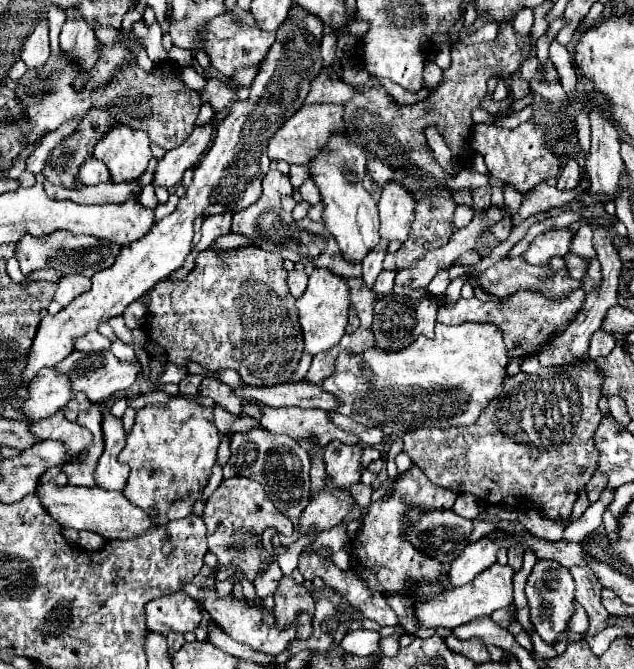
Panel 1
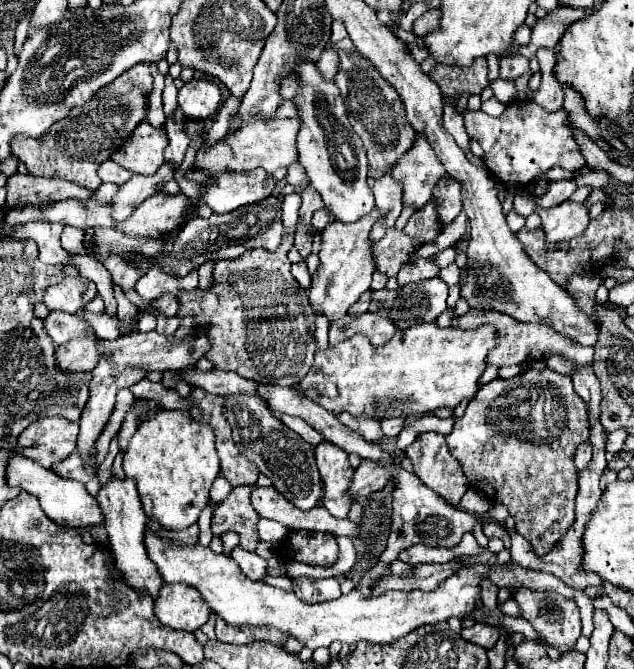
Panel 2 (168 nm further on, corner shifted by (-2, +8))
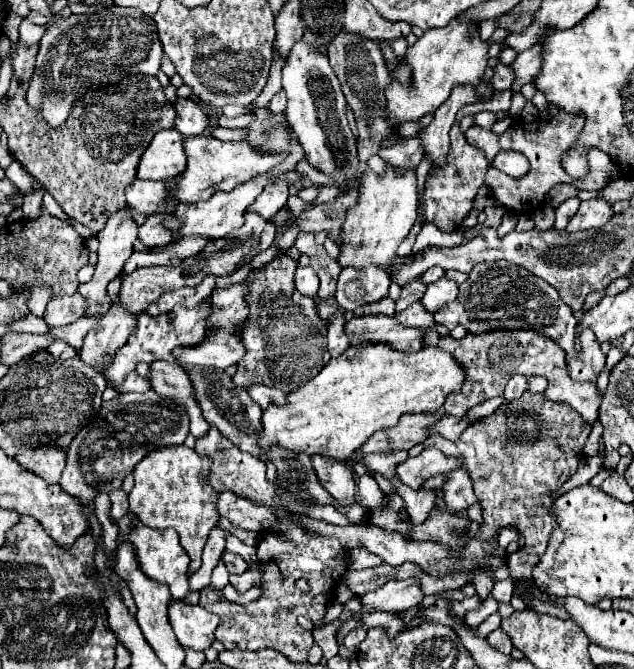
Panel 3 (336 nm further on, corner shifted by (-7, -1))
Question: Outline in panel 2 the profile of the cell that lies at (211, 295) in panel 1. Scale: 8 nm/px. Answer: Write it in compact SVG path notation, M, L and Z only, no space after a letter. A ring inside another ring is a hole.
M298 215L284 217L286 235L280 243L280 247L272 253L266 249L250 249L250 253L244 253L236 259L222 259L214 263L214 283L210 289L192 289L192 291L180 291L178 293L178 319L194 317L202 329L206 329L206 337L210 341L210 349L206 351L206 359L214 363L216 369L222 371L236 371L238 375L246 379L254 379L264 385L284 385L290 387L298 383L310 369L316 341L314 341L314 311L308 303L306 291L294 281L290 273L290 261L288 251L294 245L294 227L296 227Z

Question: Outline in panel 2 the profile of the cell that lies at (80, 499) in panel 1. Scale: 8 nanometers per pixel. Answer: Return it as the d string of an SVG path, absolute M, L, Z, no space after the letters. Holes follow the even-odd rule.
M12 457L8 463L8 471L6 471L6 481L12 487L20 487L28 493L34 493L40 499L40 505L44 509L44 513L52 519L58 521L58 525L66 525L66 527L90 527L92 519L100 519L100 525L106 523L104 521L104 513L96 501L96 497L92 497L84 483L80 481L66 481L64 477L58 477L54 471L40 467L36 461L28 459L28 457Z

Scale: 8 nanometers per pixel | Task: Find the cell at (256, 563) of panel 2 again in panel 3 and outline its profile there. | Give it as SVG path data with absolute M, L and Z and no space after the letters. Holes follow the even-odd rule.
M223 552L223 564L227 566L227 570L229 570L229 574L243 574L249 566L247 566L247 562L239 556L239 554L231 554L231 552Z

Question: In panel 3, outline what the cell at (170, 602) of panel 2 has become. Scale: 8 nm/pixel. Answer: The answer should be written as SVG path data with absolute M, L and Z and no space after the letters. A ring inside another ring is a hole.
M171 600L169 622L183 648L207 650L215 640L215 628L219 624L219 616L207 612L199 604L193 606L185 600Z

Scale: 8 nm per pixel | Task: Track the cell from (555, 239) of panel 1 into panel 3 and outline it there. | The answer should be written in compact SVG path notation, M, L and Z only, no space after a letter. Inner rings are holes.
M593 198L587 202L581 202L579 212L569 220L567 232L577 230L589 230L589 228L601 228L605 226L613 216L613 204L605 198Z

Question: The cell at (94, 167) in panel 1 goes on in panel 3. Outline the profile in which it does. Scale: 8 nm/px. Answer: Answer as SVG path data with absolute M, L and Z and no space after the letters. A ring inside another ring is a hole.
M135 180L127 188L127 206L151 216L151 214L169 214L171 220L163 220L167 230L173 234L179 232L179 220L175 218L175 210L167 210L167 194L163 182L151 182L151 180Z

